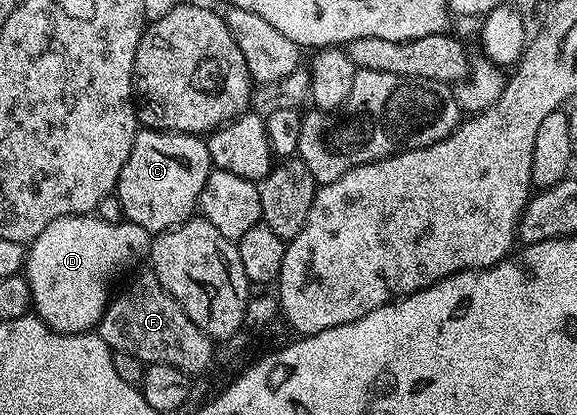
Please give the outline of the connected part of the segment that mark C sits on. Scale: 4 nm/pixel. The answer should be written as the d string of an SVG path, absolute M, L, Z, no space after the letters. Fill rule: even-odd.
M138 129L115 191L126 219L150 232L172 230L181 225L194 217L210 169L209 148L204 137L171 130Z

